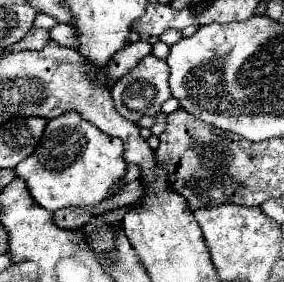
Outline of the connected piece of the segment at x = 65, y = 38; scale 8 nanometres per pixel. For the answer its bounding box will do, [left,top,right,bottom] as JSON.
[51,23,77,47]

